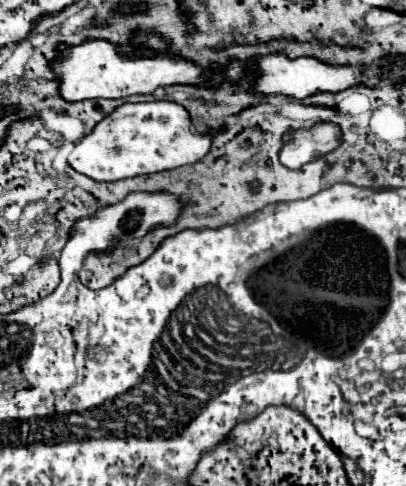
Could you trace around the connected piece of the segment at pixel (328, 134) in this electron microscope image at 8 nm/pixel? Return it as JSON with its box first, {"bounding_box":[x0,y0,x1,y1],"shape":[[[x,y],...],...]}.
{"bounding_box":[280,122,339,170],"shape":[[[319,122],[309,130],[289,132],[283,136],[283,141],[280,162],[295,170],[311,162],[315,156],[323,156],[339,146],[337,130],[333,130],[333,124],[329,122]]]}

